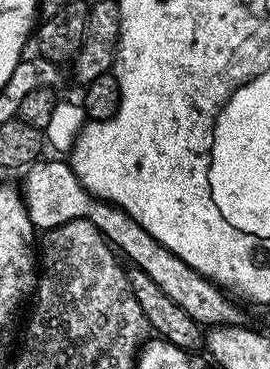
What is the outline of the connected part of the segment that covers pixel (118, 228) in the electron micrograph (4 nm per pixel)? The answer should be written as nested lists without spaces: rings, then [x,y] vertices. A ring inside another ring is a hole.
[[[40,159],[28,166],[25,185],[21,187],[27,214],[36,230],[46,231],[76,220],[89,221],[134,268],[145,271],[153,279],[153,283],[156,283],[173,303],[184,308],[185,313],[201,327],[241,325],[246,322],[244,311],[224,297],[226,294],[220,286],[201,276],[179,256],[169,252],[124,209],[92,196],[77,179],[76,173],[66,160],[46,161]]]

